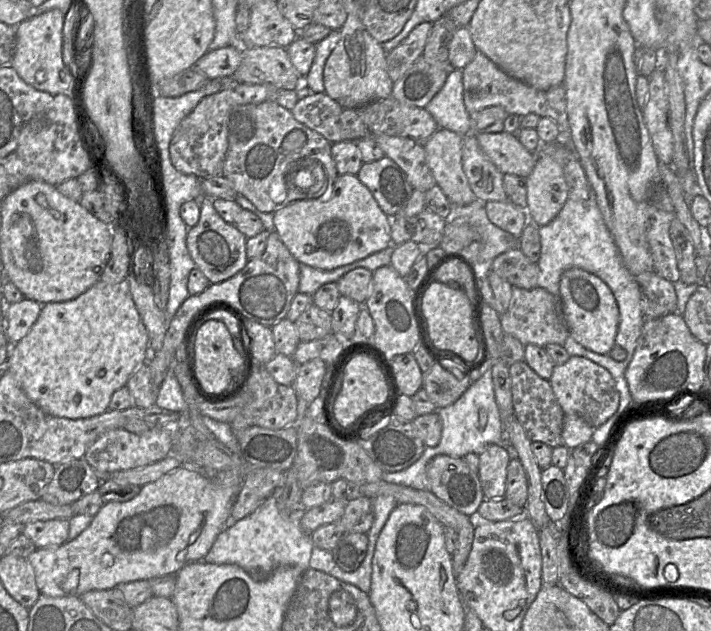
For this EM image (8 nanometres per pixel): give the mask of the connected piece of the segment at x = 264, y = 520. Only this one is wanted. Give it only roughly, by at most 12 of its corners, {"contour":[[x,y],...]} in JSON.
{"contour":[[270,497],[224,528],[204,561],[256,581],[279,566],[309,568],[306,508]]}

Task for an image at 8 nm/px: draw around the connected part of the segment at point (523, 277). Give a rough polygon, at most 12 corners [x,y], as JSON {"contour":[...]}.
{"contour":[[520,248],[487,267],[514,287],[537,287],[539,266]]}

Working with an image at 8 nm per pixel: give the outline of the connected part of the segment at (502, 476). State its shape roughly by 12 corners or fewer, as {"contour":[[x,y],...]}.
{"contour":[[490,444],[479,455],[485,499],[505,497],[507,449]]}

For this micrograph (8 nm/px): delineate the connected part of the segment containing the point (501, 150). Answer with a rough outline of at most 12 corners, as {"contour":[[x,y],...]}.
{"contour":[[475,133],[479,147],[499,172],[525,178],[537,153],[517,134]]}

